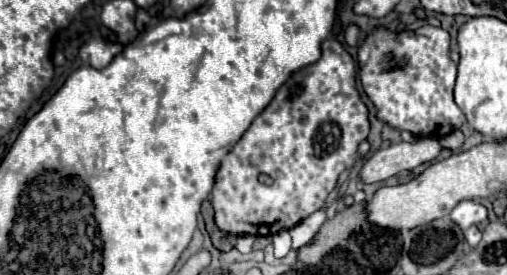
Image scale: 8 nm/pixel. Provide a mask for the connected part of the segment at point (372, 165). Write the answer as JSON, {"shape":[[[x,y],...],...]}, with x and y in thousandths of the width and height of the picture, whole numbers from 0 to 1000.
{"shape":[[[830,505],[819,520],[779,520],[763,542],[740,549],[712,607],[708,658],[712,665],[748,665],[763,644],[775,644],[791,622],[819,615],[826,593],[854,585],[870,549],[862,505]]]}

